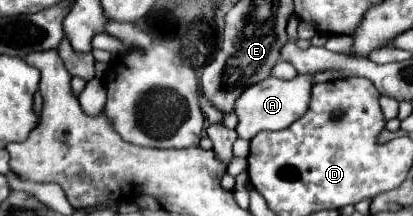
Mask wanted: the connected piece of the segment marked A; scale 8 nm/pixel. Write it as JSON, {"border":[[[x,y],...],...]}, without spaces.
{"border":[[[299,74],[293,80],[279,80],[269,76],[267,80],[247,88],[247,92],[243,92],[239,96],[239,100],[235,102],[235,114],[239,118],[237,124],[237,134],[239,138],[243,136],[243,140],[251,140],[257,132],[261,130],[283,130],[289,124],[293,124],[297,118],[301,118],[307,110],[309,104],[309,96],[311,96],[311,74]]]}

